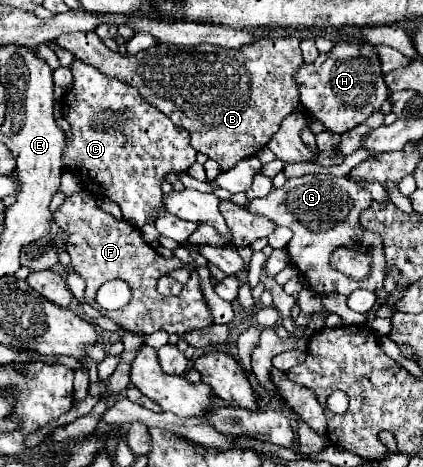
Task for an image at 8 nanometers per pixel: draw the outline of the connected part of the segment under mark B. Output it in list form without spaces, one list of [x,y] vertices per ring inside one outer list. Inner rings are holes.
[[[75,32],[57,38],[57,46],[81,62],[93,64],[101,74],[137,88],[145,102],[185,128],[191,134],[193,148],[215,160],[221,172],[265,148],[283,118],[299,104],[293,76],[303,64],[303,56],[297,38],[263,38],[257,46],[245,46],[243,50],[211,44],[195,48],[157,44],[137,56],[121,56],[109,50],[97,34]]]

